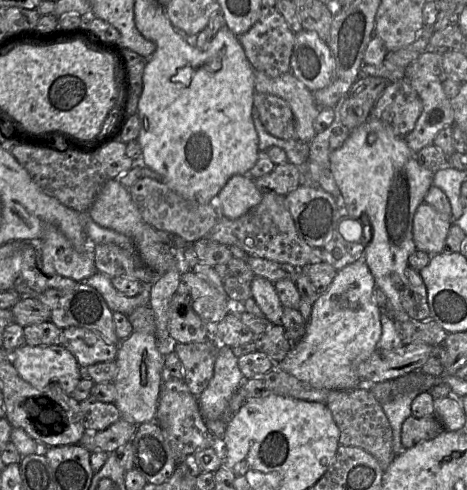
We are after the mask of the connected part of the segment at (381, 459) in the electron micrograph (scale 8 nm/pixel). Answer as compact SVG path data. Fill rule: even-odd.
M361 385L348 391L331 391L325 404L339 429L339 444L362 448L375 457L385 471L396 457L393 432L381 404L370 391L370 385Z

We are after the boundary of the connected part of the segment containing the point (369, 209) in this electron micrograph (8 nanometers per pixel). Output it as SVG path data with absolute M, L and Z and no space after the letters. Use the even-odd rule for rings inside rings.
M371 115L354 130L341 147L330 156L330 171L346 203L350 218L371 227L372 238L365 246L363 258L367 263L376 285L385 293L391 306L391 319L400 327L410 319L403 306L404 290L407 287L406 269L408 258L415 251L413 218L433 185L433 171L421 166L403 136L395 134L390 127Z

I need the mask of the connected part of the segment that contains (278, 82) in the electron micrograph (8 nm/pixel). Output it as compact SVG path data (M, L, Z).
M254 71L255 92L281 97L290 106L295 123L297 139L309 143L315 136L314 122L319 113L313 92L298 80L291 71L270 77L260 71Z

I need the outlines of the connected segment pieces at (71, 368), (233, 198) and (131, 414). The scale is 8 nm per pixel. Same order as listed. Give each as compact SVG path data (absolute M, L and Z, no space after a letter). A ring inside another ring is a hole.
M23 344L10 355L21 378L38 389L55 383L70 395L82 378L77 359L62 345Z
M249 174L233 175L220 190L215 202L221 216L237 219L257 206L262 197L263 193Z
M133 331L119 344L115 361L115 405L121 413L121 419L135 425L155 421L165 368L165 357L155 333Z

